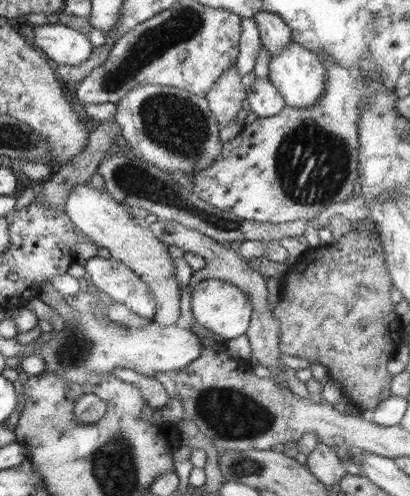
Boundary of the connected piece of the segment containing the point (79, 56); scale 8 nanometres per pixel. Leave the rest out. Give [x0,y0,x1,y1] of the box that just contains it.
[28,22,93,66]

